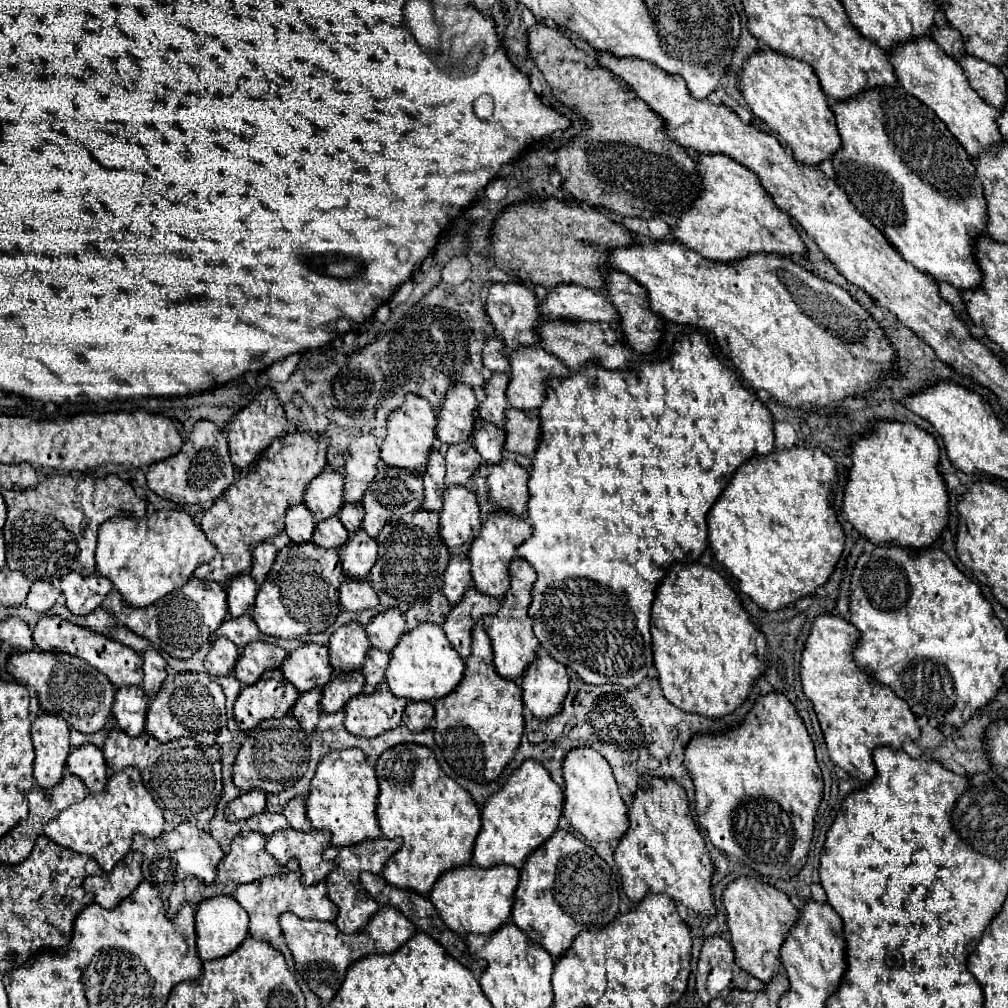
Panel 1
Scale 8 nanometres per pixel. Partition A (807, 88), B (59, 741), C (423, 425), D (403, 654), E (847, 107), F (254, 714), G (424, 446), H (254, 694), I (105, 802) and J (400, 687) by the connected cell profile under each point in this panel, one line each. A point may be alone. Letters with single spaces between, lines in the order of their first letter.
A
B
C G
D J
E
F H
I

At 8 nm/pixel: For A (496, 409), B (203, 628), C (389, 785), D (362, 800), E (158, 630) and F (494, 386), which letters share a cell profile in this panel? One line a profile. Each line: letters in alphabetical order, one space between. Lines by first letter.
A F
B E
C
D

